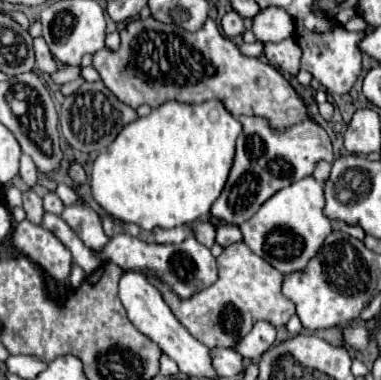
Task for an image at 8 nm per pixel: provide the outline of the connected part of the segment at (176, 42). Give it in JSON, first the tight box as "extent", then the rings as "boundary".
{"extent":[93,17,309,129],"boundary":[[[153,17],[131,21],[121,29],[119,51],[97,51],[93,67],[99,71],[105,87],[133,109],[143,103],[159,107],[171,99],[183,103],[221,99],[235,117],[265,117],[273,129],[289,129],[289,125],[309,119],[307,105],[289,81],[275,67],[241,55],[237,45],[219,33],[213,17],[207,17],[205,25],[195,33],[159,23]]]}

